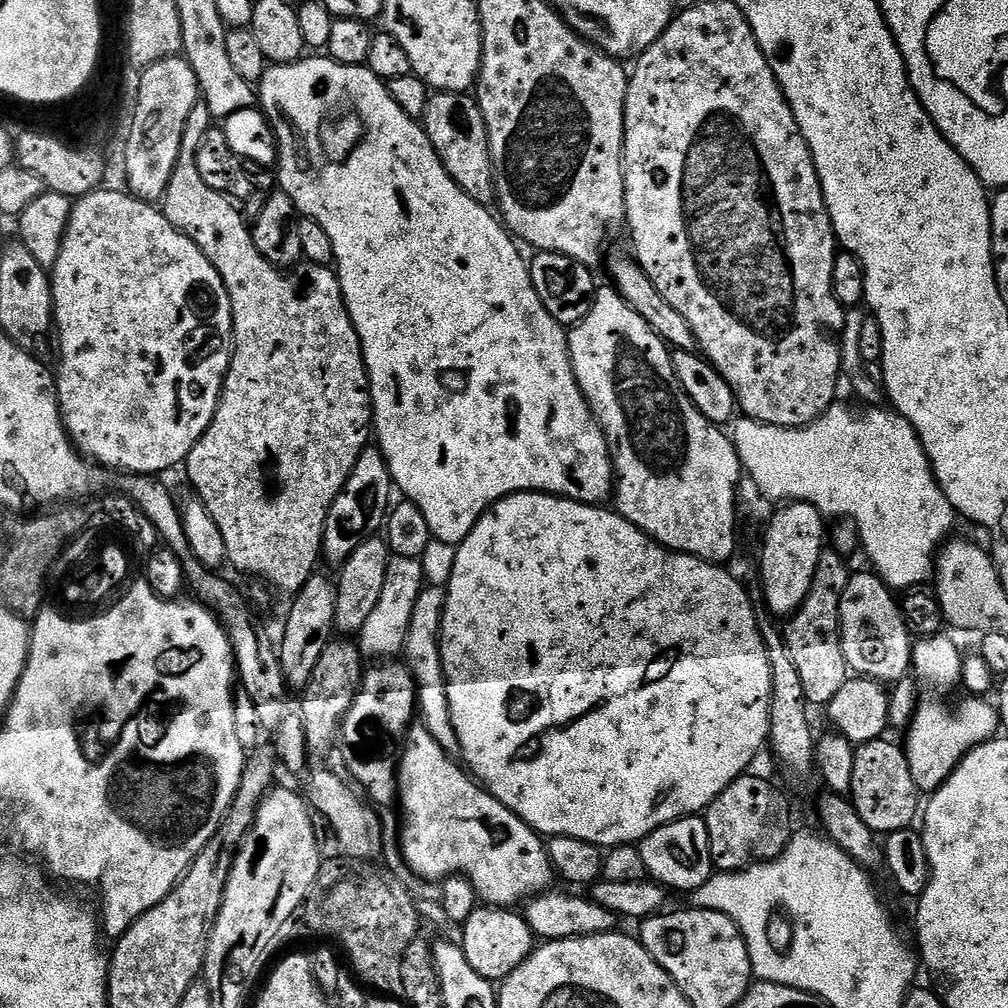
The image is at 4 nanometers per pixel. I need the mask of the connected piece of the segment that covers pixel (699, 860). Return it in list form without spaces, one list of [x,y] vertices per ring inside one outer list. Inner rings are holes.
[[[699,815],[683,816],[681,820],[654,830],[645,840],[639,841],[638,847],[645,873],[665,889],[677,888],[680,892],[691,894],[714,875],[710,838],[706,822]]]

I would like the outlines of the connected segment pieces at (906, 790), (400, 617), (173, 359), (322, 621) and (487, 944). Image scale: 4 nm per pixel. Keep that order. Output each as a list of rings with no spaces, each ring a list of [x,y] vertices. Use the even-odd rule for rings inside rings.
[[[888,738],[871,740],[856,748],[854,778],[850,801],[858,817],[874,834],[912,828],[922,808],[922,793],[910,774],[908,754],[903,747],[891,744]],[[921,799],[921,800],[920,800]],[[917,811],[917,812],[916,812]]]
[[[392,556],[389,559],[382,594],[374,605],[370,618],[366,618],[366,626],[362,626],[362,630],[358,634],[358,647],[365,657],[396,658],[403,653],[414,604],[425,587],[423,566],[420,560],[401,556]]]
[[[97,190],[89,192],[88,195],[79,197],[73,203],[72,213],[68,215],[68,225],[66,226],[66,234],[62,238],[62,248],[58,254],[58,260],[50,265],[50,279],[52,281],[52,315],[54,317],[54,336],[60,339],[60,365],[57,366],[56,372],[54,368],[54,387],[56,390],[56,402],[60,406],[60,418],[64,421],[64,427],[68,433],[68,439],[72,442],[72,447],[80,453],[81,456],[89,461],[95,462],[97,465],[103,466],[105,469],[113,470],[117,468],[123,474],[139,474],[141,476],[152,476],[160,474],[156,472],[168,472],[171,468],[176,468],[187,461],[188,455],[194,450],[194,446],[202,438],[202,434],[206,434],[206,430],[210,426],[210,422],[216,413],[216,407],[220,401],[220,392],[224,389],[224,376],[228,373],[228,364],[232,361],[232,307],[230,306],[230,298],[226,294],[226,286],[222,282],[222,278],[218,274],[218,270],[214,270],[214,266],[210,262],[210,258],[206,258],[206,254],[202,254],[202,250],[190,238],[186,238],[186,234],[182,234],[164,217],[163,211],[155,203],[147,200],[140,200],[137,196],[129,194],[127,191],[121,192],[104,192],[105,190]]]
[[[313,574],[301,586],[300,591],[291,597],[292,605],[288,614],[283,617],[285,633],[282,644],[278,649],[280,665],[284,681],[289,689],[302,690],[310,682],[310,674],[314,672],[314,665],[322,656],[322,650],[333,639],[336,626],[336,585],[330,579]]]
[[[477,906],[462,923],[462,930],[462,947],[466,954],[466,962],[470,962],[470,966],[474,966],[478,974],[482,974],[482,978],[493,982],[503,982],[534,951],[534,937],[530,926],[516,910]]]

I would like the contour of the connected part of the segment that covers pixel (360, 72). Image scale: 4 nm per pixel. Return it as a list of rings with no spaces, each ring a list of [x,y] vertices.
[[[308,54],[303,58],[296,60],[292,64],[272,64],[266,69],[260,78],[258,85],[258,104],[262,109],[265,118],[271,124],[271,135],[274,137],[275,147],[278,149],[278,167],[280,166],[280,184],[279,187],[294,202],[297,213],[301,217],[308,217],[322,226],[326,235],[330,238],[333,246],[334,271],[336,277],[340,280],[342,294],[344,295],[344,305],[354,322],[354,330],[360,339],[360,349],[364,355],[364,365],[368,371],[368,391],[372,402],[372,419],[374,421],[374,440],[381,452],[384,453],[388,469],[392,475],[393,485],[397,489],[404,491],[403,495],[412,504],[422,510],[426,517],[426,526],[430,526],[432,539],[440,540],[446,545],[458,546],[468,537],[470,530],[475,526],[477,520],[496,503],[497,500],[503,500],[506,496],[511,496],[513,492],[543,492],[550,496],[563,496],[566,500],[577,500],[580,504],[594,504],[597,506],[605,503],[604,499],[611,497],[614,492],[614,469],[612,467],[612,456],[608,447],[608,440],[604,437],[604,432],[600,429],[600,424],[596,421],[596,415],[588,405],[587,398],[582,394],[582,390],[576,381],[576,375],[572,372],[572,362],[568,358],[568,332],[565,325],[559,324],[554,317],[542,306],[538,298],[538,290],[534,290],[532,281],[532,269],[529,261],[524,260],[520,253],[521,245],[514,239],[511,231],[495,215],[488,213],[489,209],[483,204],[474,202],[457,184],[452,181],[450,174],[442,166],[430,138],[424,133],[423,127],[413,117],[408,116],[394,102],[394,98],[388,93],[388,86],[380,77],[375,76],[366,66],[359,64],[339,64],[338,61],[329,58],[324,54]]]

